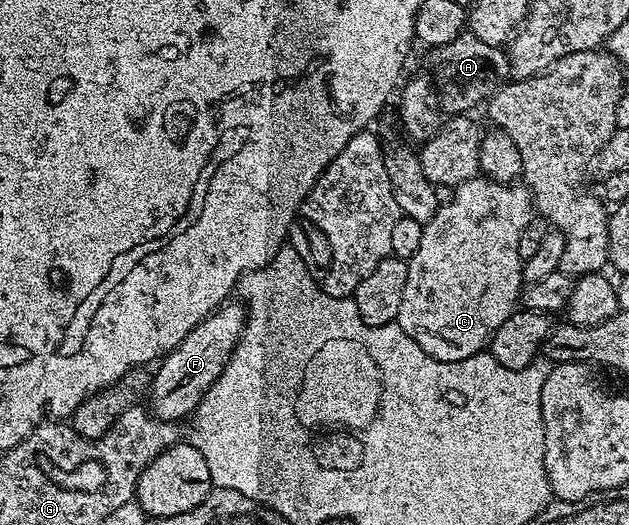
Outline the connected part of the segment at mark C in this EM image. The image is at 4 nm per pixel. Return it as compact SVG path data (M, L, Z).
M477 176L466 180L461 186L455 187L451 191L452 199L445 201L436 209L436 215L429 222L424 223L422 232L422 244L418 252L414 252L412 258L407 259L408 271L406 272L406 292L402 292L402 304L398 308L396 325L422 348L432 358L437 358L443 362L461 362L470 356L481 353L491 343L494 332L509 318L518 308L518 303L522 298L522 287L525 285L524 271L522 269L522 259L518 256L518 236L522 236L522 228L534 216L534 199L527 186L523 184L509 184L506 182L496 182L492 178Z

